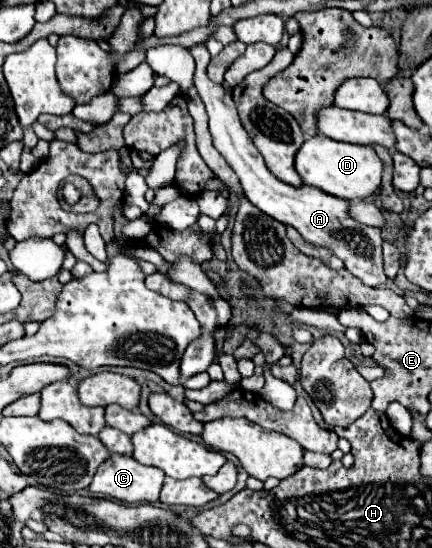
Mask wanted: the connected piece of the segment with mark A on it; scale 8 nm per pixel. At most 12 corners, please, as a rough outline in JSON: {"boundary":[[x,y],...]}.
{"boundary":[[190,47],[218,153],[246,199],[334,251],[364,285],[386,283],[382,237],[348,201],[292,187],[264,165],[232,95]]}

